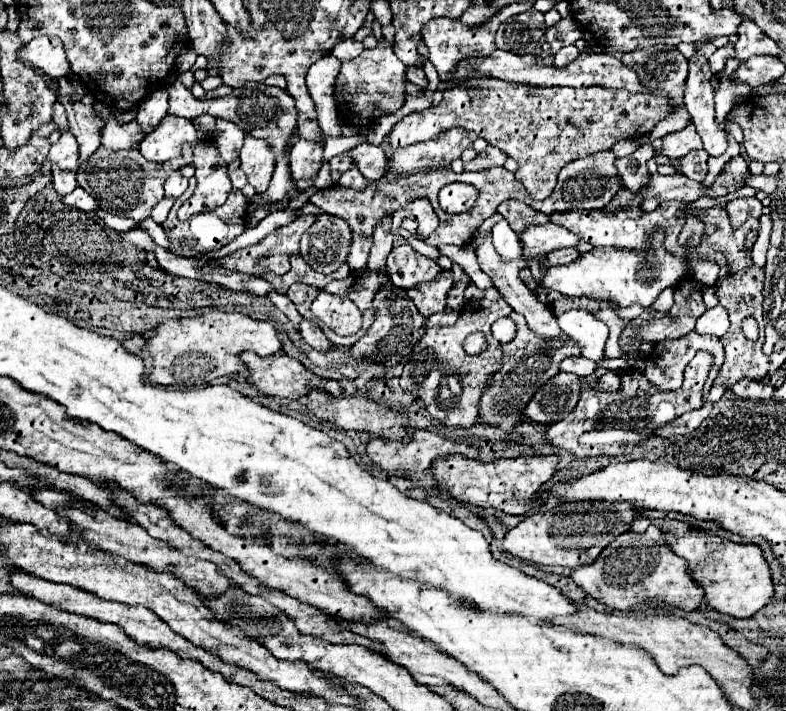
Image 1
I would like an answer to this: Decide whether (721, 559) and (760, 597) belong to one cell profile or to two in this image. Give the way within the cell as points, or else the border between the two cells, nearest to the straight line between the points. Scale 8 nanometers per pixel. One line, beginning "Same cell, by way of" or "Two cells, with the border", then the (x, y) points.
Same cell, by way of (748, 581)

